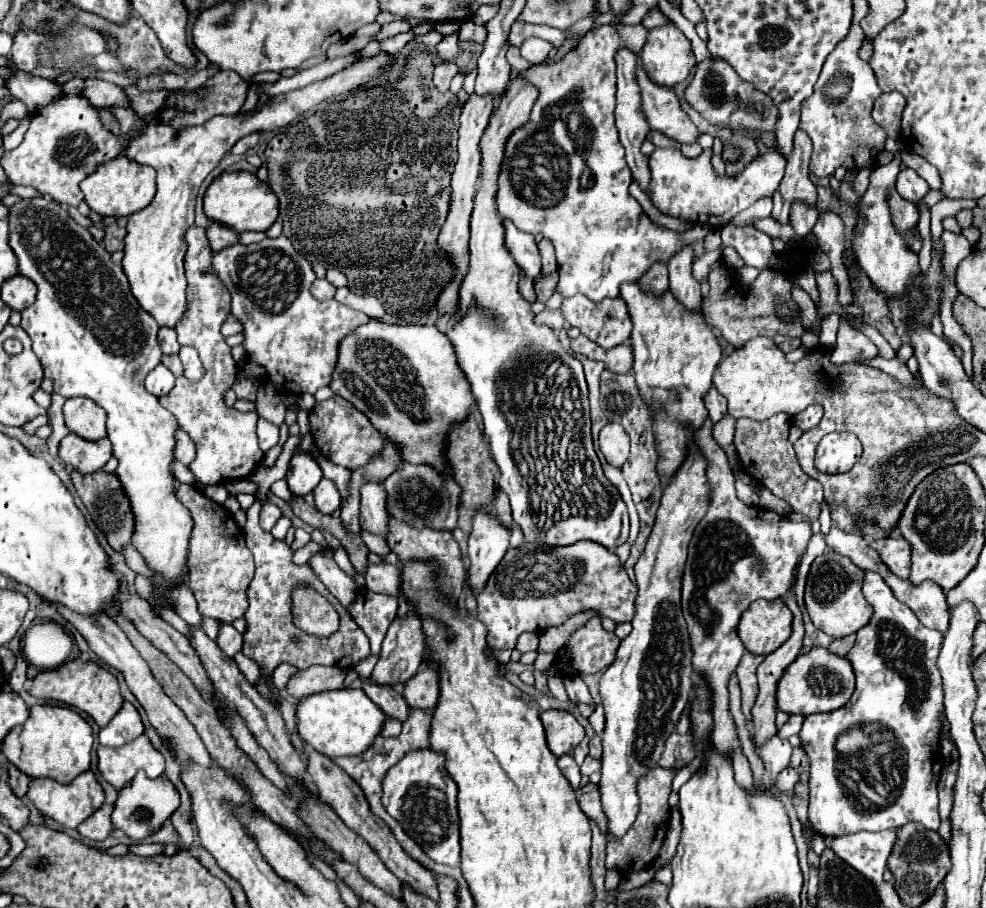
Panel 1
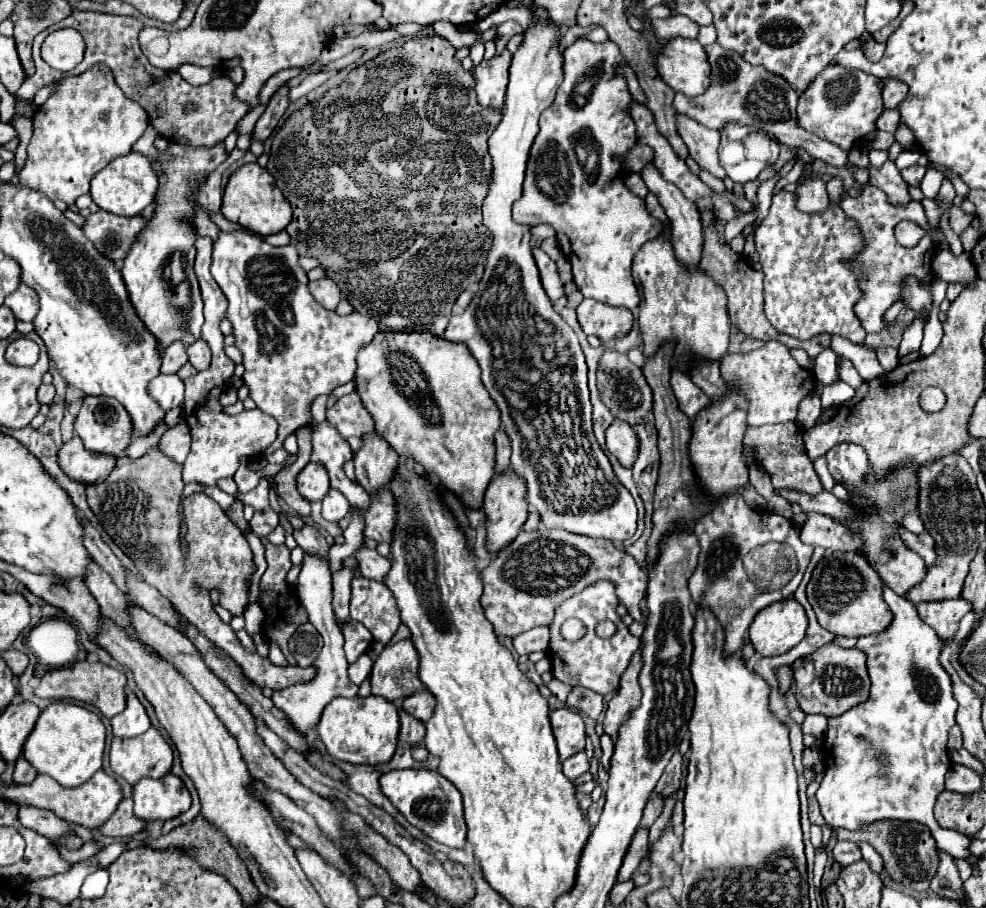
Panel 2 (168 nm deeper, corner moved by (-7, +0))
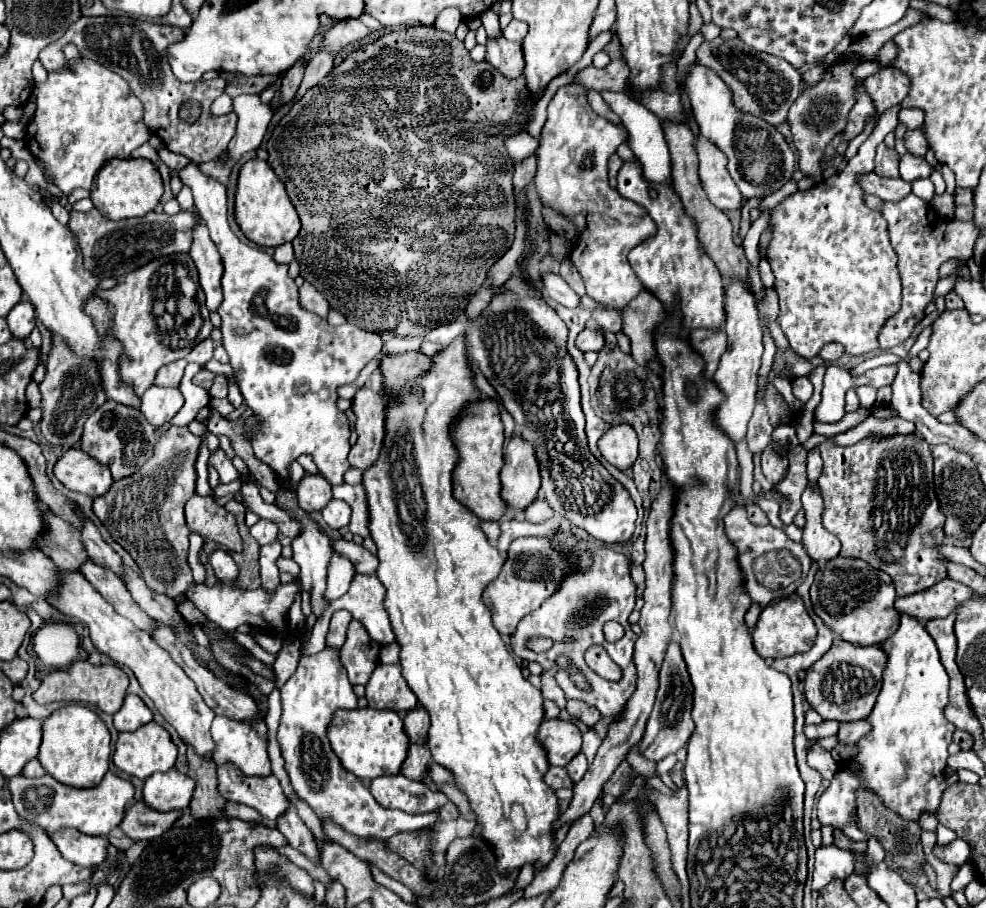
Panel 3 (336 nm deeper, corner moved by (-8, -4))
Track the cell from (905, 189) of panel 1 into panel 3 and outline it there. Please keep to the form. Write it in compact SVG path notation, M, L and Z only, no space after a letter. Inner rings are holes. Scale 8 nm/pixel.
M905 154L899 162L899 172L901 178L905 182L915 182L919 178L929 178L931 174L931 166L925 162L925 158L913 156L913 154Z

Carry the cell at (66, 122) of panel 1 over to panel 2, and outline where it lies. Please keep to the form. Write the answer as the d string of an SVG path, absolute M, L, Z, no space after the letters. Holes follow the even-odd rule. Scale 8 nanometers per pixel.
M94 64L84 74L60 78L54 94L36 108L34 116L34 134L28 144L28 160L20 172L20 184L34 188L48 196L50 200L64 200L66 204L74 204L74 200L82 194L88 194L92 176L104 168L110 160L118 156L126 156L132 150L132 144L144 134L148 126L148 116L140 104L126 98L118 88L112 72L104 64Z

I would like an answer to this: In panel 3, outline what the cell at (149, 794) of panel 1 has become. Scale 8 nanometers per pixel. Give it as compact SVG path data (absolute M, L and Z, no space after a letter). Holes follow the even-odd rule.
M169 770L165 774L153 774L145 780L143 786L143 802L151 810L171 812L189 808L193 796L193 780L177 770Z

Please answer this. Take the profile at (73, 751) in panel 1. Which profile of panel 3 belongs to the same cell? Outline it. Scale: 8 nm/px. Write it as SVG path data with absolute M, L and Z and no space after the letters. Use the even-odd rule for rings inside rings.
M69 704L55 710L43 722L43 742L37 758L45 772L57 782L73 788L93 788L101 782L103 774L109 768L109 742L109 730L93 710L81 704Z

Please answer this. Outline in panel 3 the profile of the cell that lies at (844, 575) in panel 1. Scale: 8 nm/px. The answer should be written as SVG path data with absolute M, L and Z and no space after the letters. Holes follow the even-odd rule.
M845 558L841 568L819 568L811 584L811 602L815 614L843 640L857 646L871 646L887 640L899 628L895 610L895 588L885 572L853 558Z

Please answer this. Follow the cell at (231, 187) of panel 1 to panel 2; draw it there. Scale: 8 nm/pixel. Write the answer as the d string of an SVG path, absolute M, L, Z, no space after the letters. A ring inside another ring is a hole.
M256 162L246 164L238 168L224 188L222 198L222 210L220 210L230 222L240 224L242 228L248 228L260 236L270 236L282 232L290 220L292 220L292 206L280 192L280 188L274 184L272 174L266 168L260 168Z

